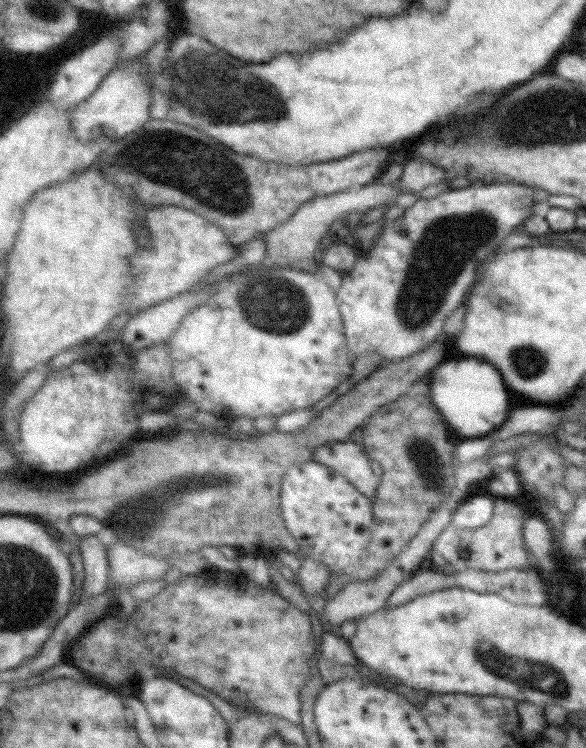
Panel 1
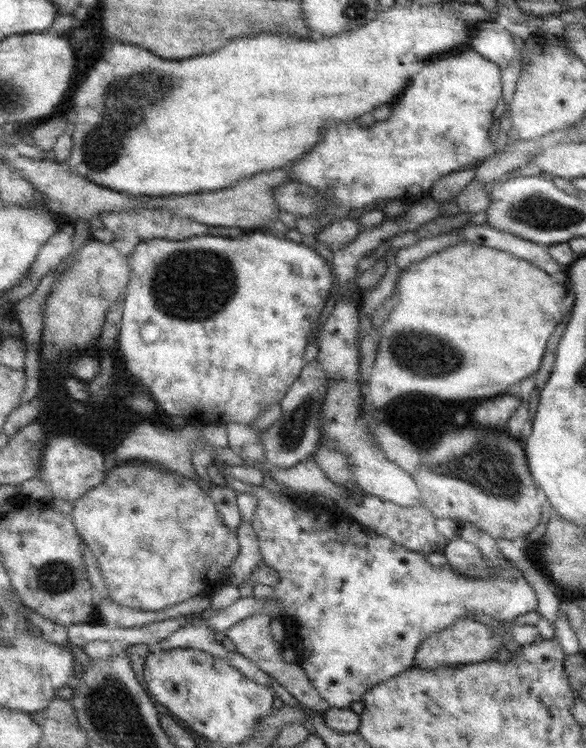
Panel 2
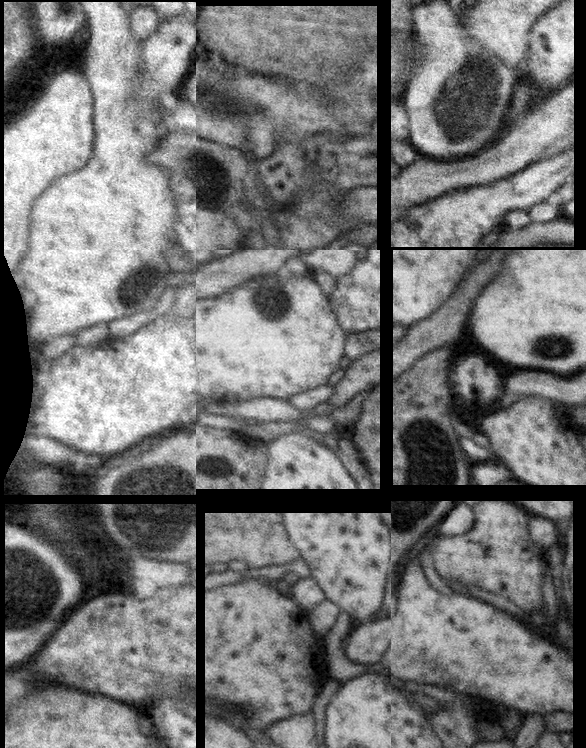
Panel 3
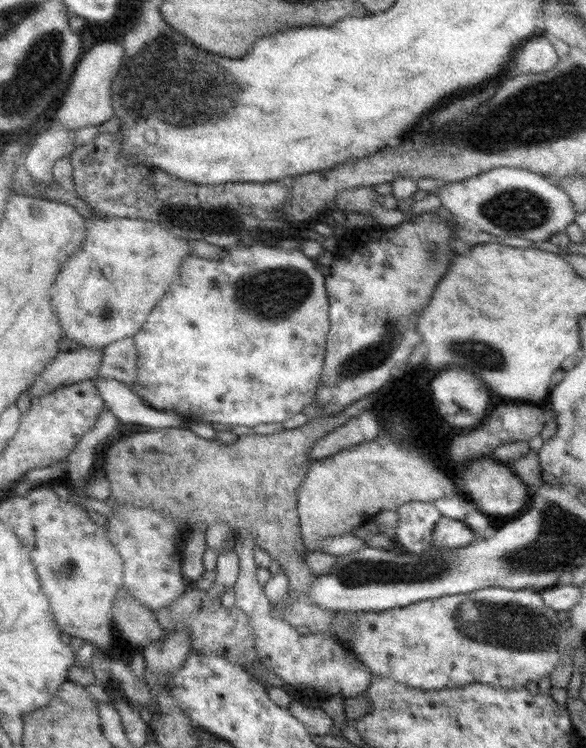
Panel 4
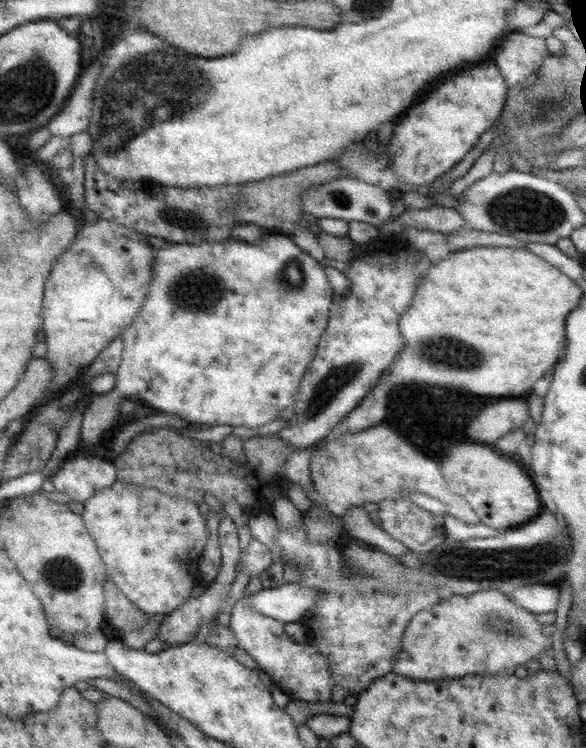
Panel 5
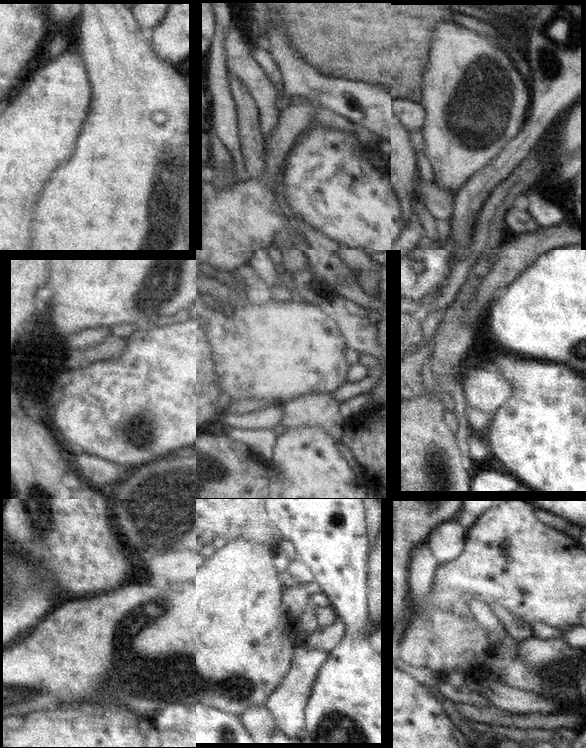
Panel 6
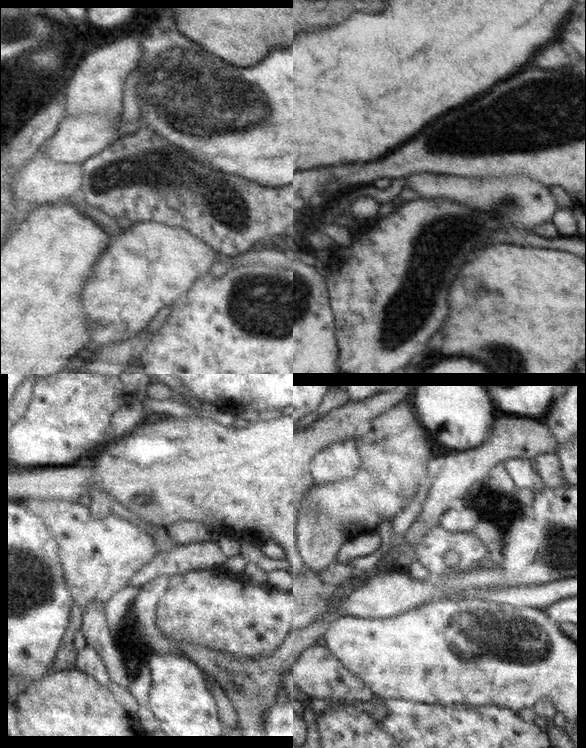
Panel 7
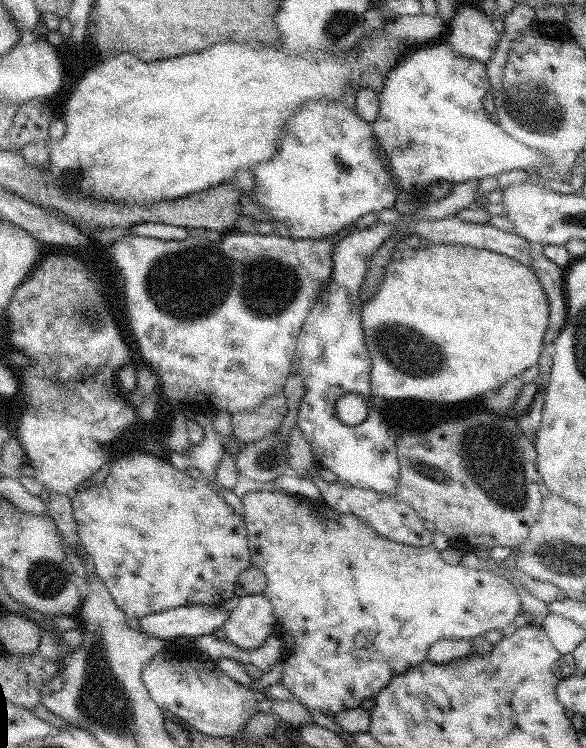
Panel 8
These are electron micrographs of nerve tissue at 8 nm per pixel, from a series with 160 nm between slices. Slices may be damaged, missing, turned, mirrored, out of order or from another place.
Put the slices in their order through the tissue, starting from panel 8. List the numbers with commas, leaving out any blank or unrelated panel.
8, 2, 5, 4, 7, 1, 3, 6

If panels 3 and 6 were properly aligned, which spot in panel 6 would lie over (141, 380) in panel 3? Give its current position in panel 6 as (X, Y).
(149, 395)

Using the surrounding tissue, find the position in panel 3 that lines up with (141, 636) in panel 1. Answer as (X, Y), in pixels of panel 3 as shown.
(146, 641)

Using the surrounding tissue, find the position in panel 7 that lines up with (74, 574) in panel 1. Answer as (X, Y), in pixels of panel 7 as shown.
(82, 561)

